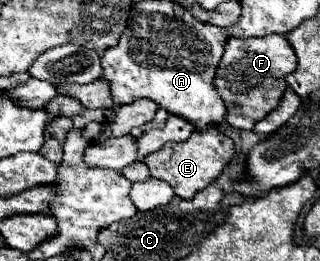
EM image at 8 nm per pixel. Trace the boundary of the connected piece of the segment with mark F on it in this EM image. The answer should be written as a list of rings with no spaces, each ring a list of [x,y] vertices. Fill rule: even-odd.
[[[269,34],[263,38],[231,38],[217,68],[217,90],[227,104],[227,122],[239,130],[253,130],[255,122],[277,108],[287,88],[285,76],[295,72],[297,56],[285,36]]]

